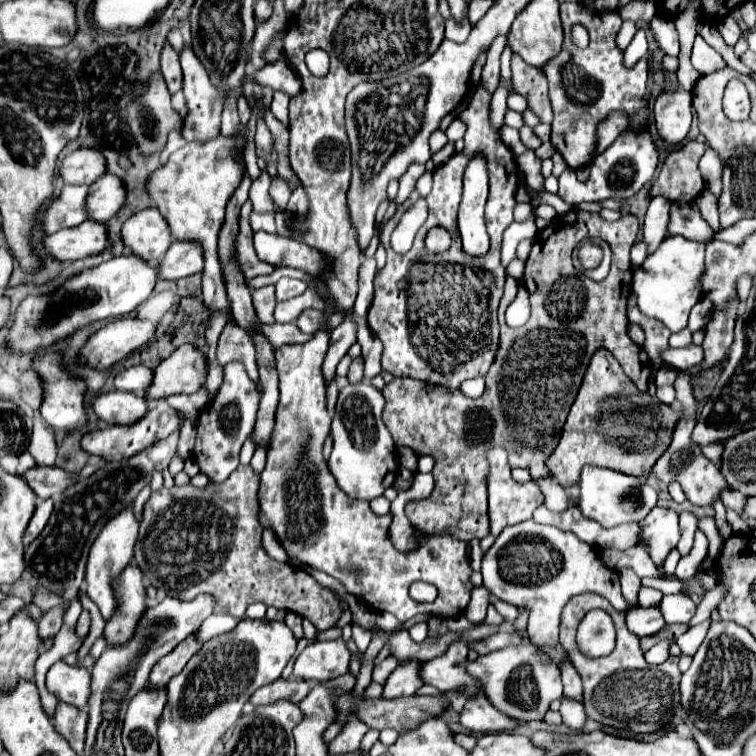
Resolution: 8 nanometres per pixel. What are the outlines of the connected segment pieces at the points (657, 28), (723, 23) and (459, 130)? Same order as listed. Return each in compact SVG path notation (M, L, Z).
M653 17L653 21L649 21L651 31L655 41L659 43L659 47L671 55L671 57L679 57L679 41L677 41L677 31L673 27L673 23L669 19L663 17Z
M723 17L723 19L717 23L717 27L719 27L719 33L723 35L725 43L727 43L729 47L735 47L735 43L737 43L739 37L741 37L739 27L735 25L735 21L733 21L731 17Z
M455 119L455 121L447 127L447 131L445 131L445 135L447 135L449 141L457 141L457 139L461 139L463 133L465 133L465 125L463 125L459 119Z

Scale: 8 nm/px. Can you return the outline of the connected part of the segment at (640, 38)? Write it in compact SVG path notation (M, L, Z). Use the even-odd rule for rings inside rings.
M637 29L637 33L633 35L633 41L625 49L625 65L633 67L645 53L647 53L647 35L643 29Z

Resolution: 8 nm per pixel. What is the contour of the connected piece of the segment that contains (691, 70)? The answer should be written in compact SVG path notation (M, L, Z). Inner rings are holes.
M683 61L683 63L679 63L677 77L679 77L679 85L681 85L685 91L691 91L693 85L697 83L697 79L701 77L701 73L695 71L695 67L693 67L689 61Z

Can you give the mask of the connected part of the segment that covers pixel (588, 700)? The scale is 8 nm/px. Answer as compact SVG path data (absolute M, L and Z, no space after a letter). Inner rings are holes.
M583 593L573 597L561 615L561 645L569 649L569 659L573 667L579 671L583 679L583 707L587 713L587 719L599 721L601 725L623 729L631 735L647 735L655 733L655 727L663 727L669 719L669 715L675 715L677 707L681 707L679 699L679 657L669 657L661 665L649 665L643 657L643 651L639 647L639 637L631 633L625 625L625 613L617 611L605 601L603 597L597 597L595 593ZM589 609L603 609L611 615L615 629L617 629L617 647L611 655L601 659L587 659L579 653L575 645L573 635L573 621L581 621Z

